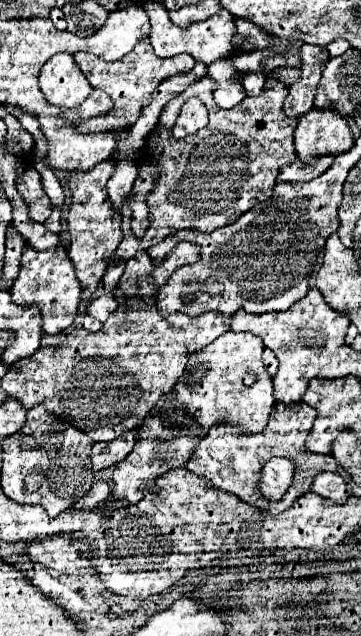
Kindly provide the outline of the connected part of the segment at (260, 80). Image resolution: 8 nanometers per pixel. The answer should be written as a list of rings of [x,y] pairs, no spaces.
[[[255,71],[255,73],[245,73],[243,79],[243,89],[247,91],[247,95],[257,95],[263,91],[263,83],[265,83],[265,75],[263,71]]]

